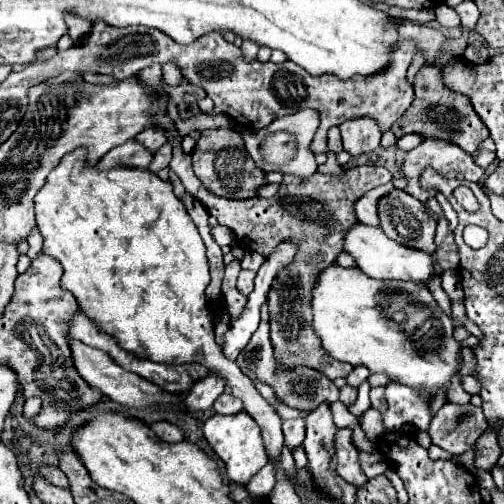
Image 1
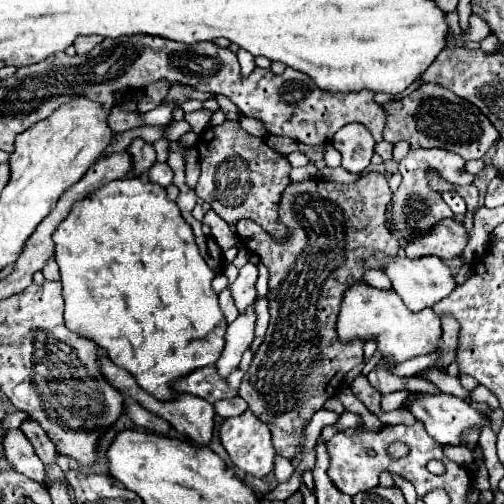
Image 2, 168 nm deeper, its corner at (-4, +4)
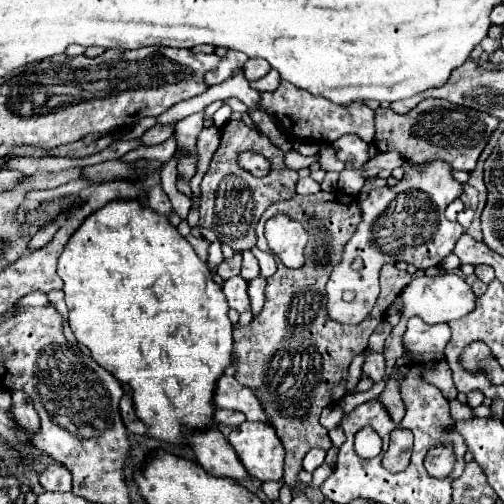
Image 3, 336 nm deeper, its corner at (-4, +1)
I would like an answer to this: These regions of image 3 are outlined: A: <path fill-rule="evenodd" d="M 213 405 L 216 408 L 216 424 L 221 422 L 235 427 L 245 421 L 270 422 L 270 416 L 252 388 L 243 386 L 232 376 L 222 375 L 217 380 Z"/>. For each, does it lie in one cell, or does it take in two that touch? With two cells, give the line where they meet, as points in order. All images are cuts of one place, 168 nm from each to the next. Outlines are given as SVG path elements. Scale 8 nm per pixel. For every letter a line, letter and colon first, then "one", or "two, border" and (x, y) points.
A: two, border (216, 409), (228, 408), (239, 410), (245, 415), (246, 420)

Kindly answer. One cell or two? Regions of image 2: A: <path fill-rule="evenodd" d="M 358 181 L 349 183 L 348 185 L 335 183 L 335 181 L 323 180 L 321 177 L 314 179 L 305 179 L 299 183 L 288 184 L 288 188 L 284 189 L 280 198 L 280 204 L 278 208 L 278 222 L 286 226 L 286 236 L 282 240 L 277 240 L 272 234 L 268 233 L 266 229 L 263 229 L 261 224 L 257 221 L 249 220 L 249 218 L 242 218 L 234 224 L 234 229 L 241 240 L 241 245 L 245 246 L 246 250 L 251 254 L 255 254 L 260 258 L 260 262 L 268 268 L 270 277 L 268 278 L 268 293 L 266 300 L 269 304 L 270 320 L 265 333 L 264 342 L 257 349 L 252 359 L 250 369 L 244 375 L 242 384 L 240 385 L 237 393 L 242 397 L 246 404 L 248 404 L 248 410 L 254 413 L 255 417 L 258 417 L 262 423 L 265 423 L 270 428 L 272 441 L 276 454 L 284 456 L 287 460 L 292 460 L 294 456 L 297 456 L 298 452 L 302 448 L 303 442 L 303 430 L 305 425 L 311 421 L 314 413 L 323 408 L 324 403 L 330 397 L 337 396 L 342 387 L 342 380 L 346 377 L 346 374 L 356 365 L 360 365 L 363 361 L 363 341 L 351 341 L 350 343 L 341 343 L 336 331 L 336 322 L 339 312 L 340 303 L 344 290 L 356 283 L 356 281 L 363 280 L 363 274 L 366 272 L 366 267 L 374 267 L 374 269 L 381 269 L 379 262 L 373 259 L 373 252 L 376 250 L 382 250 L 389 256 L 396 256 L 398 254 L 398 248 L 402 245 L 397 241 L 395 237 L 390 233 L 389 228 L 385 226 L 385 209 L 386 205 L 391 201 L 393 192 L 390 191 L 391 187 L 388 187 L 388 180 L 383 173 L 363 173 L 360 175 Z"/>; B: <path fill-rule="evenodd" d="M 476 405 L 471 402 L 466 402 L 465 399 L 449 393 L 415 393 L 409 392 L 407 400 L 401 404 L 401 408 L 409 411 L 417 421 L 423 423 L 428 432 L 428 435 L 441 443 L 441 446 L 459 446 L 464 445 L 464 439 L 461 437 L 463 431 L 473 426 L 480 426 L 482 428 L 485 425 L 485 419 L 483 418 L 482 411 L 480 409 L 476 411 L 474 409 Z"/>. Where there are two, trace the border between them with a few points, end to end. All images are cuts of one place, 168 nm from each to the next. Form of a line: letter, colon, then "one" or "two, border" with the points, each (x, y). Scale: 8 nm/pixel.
A: one
B: one

